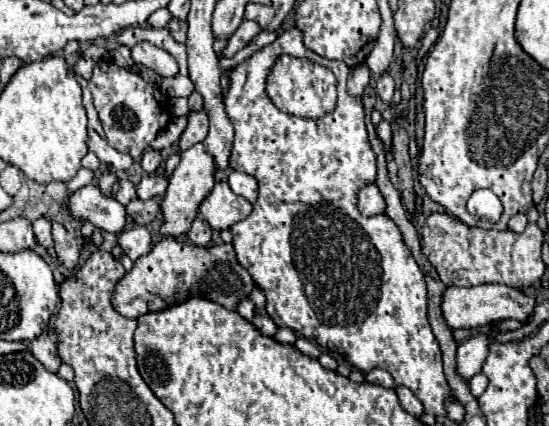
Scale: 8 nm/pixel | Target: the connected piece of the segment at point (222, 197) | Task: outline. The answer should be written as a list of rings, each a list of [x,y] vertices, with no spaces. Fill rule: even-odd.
[[[218,182],[200,204],[202,218],[214,230],[226,230],[238,220],[244,220],[250,212],[252,212],[252,204],[246,198],[236,196],[230,190],[228,182]]]

